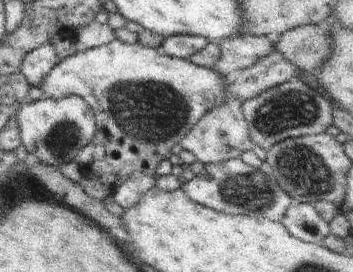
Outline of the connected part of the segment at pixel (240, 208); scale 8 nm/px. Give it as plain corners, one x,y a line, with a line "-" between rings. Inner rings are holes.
233,158
205,166
203,173
197,174
188,182
184,181
182,189
197,205
227,214
255,214
281,222
287,208
294,202
276,180
271,181
271,177
273,176
263,173
261,169
243,163
240,158

